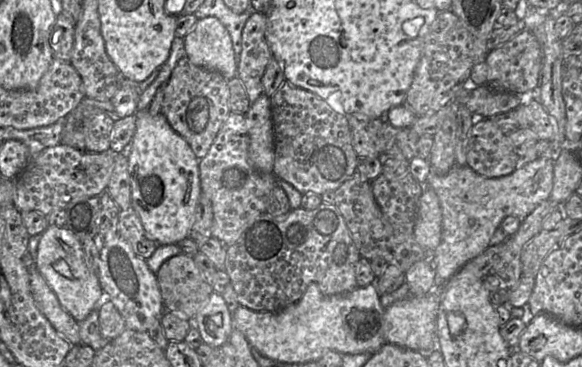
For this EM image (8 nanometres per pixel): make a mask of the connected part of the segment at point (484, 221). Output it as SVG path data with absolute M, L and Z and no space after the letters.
M545 154L535 160L522 162L509 175L497 178L480 175L467 165L455 165L446 175L438 175L432 170L425 185L435 191L442 210L441 241L431 254L431 261L439 283L447 282L467 262L480 255L489 247L494 232L506 217L515 216L522 221L541 202L550 198L554 184L554 161L555 155Z

